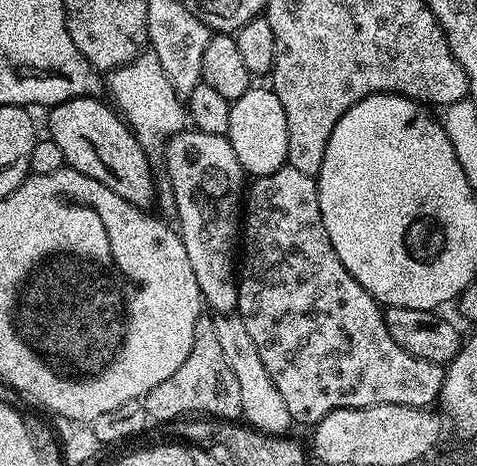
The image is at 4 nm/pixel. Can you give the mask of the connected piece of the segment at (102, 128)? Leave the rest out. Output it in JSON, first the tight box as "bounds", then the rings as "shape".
{"bounds":[46,97,157,207],"shape":[[[102,97],[74,98],[50,107],[46,133],[61,148],[64,163],[70,169],[81,172],[97,184],[105,184],[109,192],[117,192],[121,200],[129,200],[134,206],[150,207],[157,198],[155,174],[151,162],[138,142],[136,131],[127,125],[103,103]]]}

